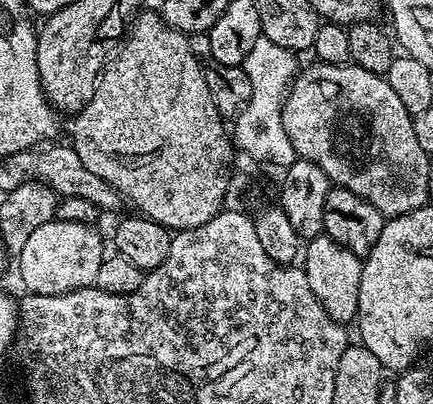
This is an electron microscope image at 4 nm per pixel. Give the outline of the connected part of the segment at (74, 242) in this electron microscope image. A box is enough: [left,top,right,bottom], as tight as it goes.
[21,221,107,296]

